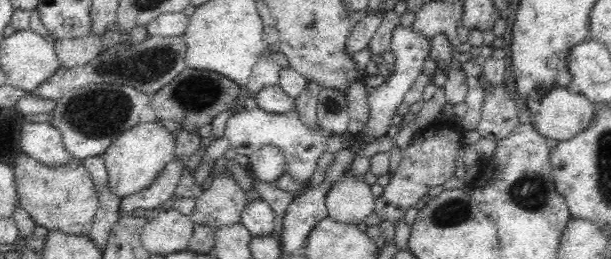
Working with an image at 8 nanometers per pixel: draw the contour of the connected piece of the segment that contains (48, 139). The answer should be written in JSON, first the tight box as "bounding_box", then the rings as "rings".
{"bounding_box":[21,121,77,166],"rings":[[[25,121],[21,127],[21,147],[23,152],[45,165],[58,166],[77,160],[64,148],[60,135],[49,122]]]}

